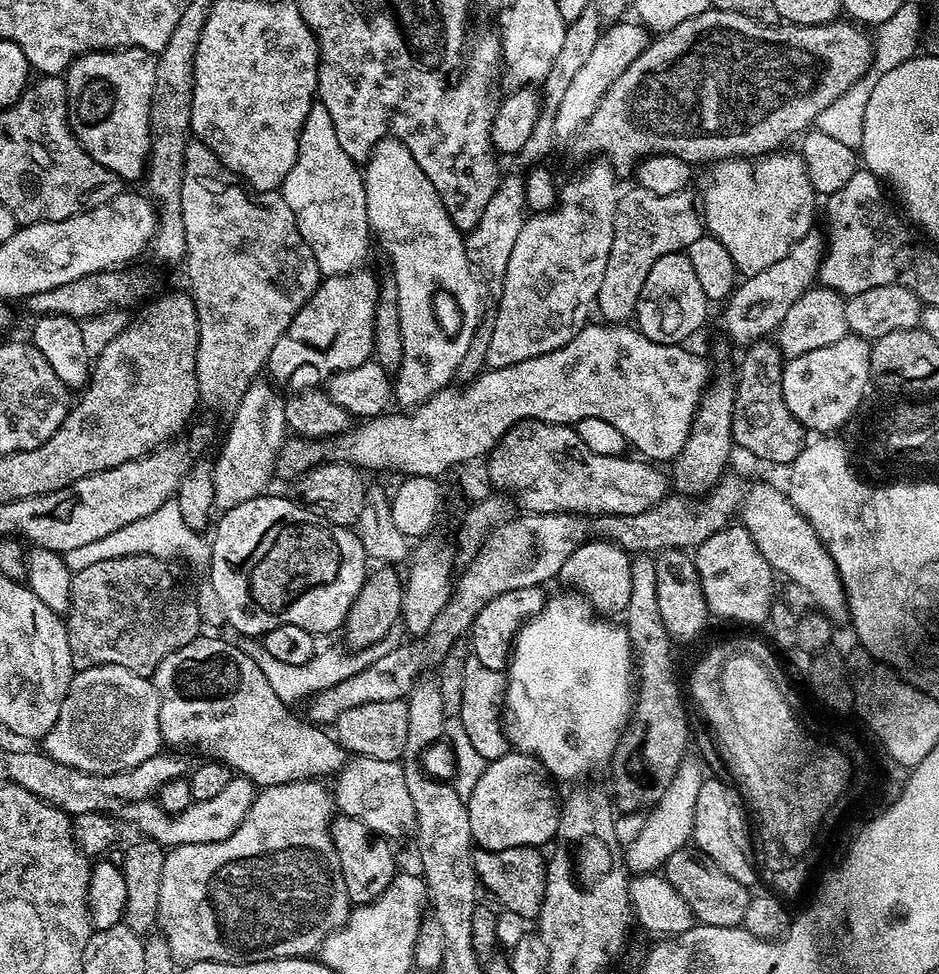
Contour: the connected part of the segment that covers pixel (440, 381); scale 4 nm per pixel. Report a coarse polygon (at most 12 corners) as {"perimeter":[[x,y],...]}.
{"perimeter":[[406,145],[363,165],[398,284],[401,409],[457,379],[484,300]]}

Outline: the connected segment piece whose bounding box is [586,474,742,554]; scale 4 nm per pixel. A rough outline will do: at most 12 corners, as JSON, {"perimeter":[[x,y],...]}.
{"perimeter":[[725,475],[699,502],[669,495],[642,514],[593,516],[586,532],[629,554],[694,550],[733,523]]}

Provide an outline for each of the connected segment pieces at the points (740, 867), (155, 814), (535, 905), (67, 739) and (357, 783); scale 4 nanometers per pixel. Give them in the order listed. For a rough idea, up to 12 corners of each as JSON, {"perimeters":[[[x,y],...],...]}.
{"perimeters":[[[706,778],[691,843],[735,882],[752,886],[754,840],[740,789]],[[233,775],[215,798],[169,814],[134,800],[141,837],[171,850],[222,842],[242,826],[257,785]],[[539,847],[473,851],[479,887],[525,922],[548,881]],[[122,666],[79,669],[50,758],[95,776],[162,752],[160,699]],[[352,756],[334,804],[388,840],[417,833],[401,761]]]}

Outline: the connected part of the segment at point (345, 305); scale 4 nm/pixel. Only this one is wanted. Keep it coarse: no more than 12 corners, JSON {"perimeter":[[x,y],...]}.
{"perimeter":[[377,273],[324,276],[268,355],[271,379],[373,359]]}

